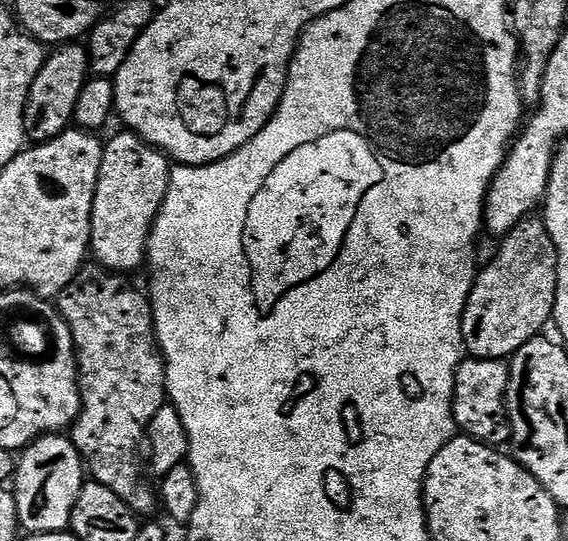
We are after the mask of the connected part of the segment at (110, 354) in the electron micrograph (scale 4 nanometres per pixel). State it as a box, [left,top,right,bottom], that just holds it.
[56,267,167,519]

